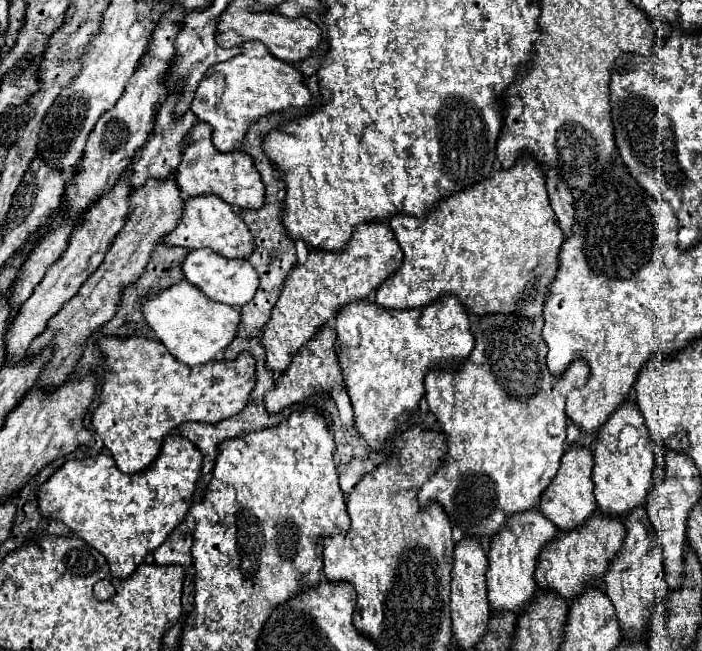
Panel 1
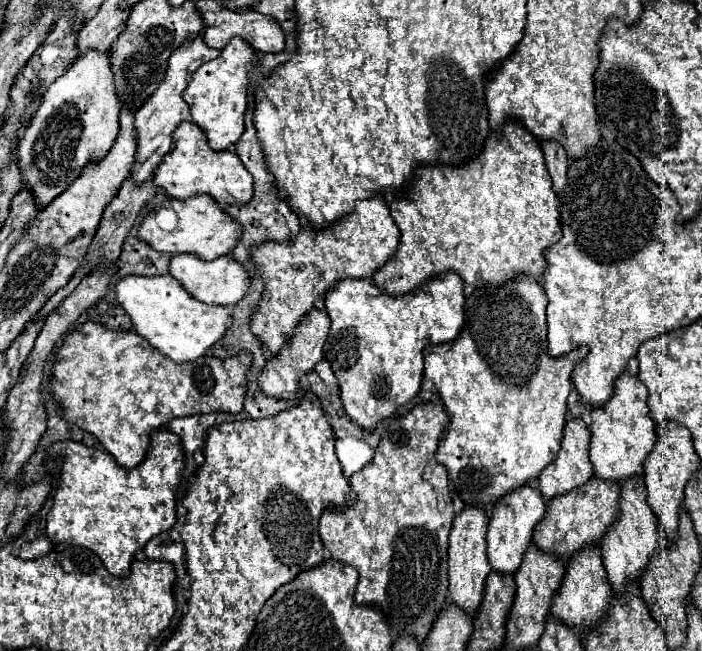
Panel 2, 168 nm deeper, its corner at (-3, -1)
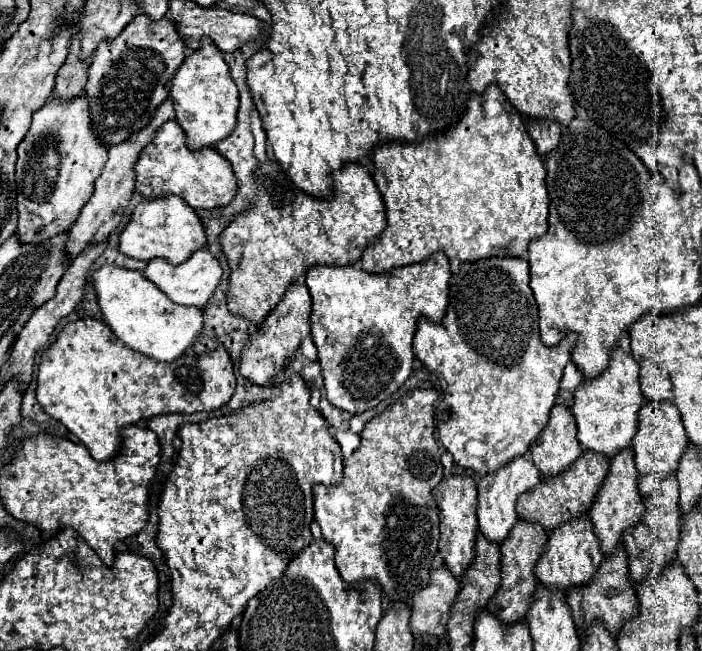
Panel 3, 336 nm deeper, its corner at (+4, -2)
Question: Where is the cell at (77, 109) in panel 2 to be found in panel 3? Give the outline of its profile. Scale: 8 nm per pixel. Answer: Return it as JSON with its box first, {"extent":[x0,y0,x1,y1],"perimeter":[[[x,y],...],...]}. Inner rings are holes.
{"extent":[16,95,106,243],"perimeter":[[[84,95],[76,99],[62,101],[50,97],[42,109],[32,115],[32,127],[28,135],[18,145],[18,163],[16,163],[16,185],[18,185],[18,227],[16,237],[20,243],[42,243],[52,235],[68,231],[80,215],[80,209],[92,197],[94,181],[98,179],[104,159],[106,147],[96,139],[90,127],[90,107]]]}

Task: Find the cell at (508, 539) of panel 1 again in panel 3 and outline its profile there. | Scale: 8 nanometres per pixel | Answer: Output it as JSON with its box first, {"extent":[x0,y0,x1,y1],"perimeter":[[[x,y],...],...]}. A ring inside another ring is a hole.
{"extent":[478,455,540,543],"perimeter":[[[522,455],[520,459],[512,459],[508,467],[500,467],[500,471],[494,471],[492,475],[484,475],[484,479],[478,479],[478,527],[484,537],[488,537],[494,543],[500,543],[508,537],[510,529],[518,521],[516,513],[516,499],[520,493],[530,491],[540,483],[540,473],[536,471],[536,465],[528,455]]]}

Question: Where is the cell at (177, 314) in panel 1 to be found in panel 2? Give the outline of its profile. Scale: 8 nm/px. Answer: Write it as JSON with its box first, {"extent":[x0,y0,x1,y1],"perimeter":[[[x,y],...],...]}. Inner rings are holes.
{"extent":[115,274,231,364],"perimeter":[[[171,274],[151,278],[125,276],[117,282],[115,292],[119,304],[131,316],[135,332],[177,364],[205,356],[207,350],[223,338],[231,322],[231,308],[193,300],[191,294],[187,294],[187,290],[183,290],[183,286],[171,278]]]}

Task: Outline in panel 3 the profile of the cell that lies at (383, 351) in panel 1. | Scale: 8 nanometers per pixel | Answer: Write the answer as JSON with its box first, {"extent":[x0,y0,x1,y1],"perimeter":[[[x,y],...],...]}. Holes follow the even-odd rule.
{"extent":[306,251,450,415],"perimeter":[[[436,251],[422,263],[396,267],[386,273],[368,273],[354,265],[344,267],[310,267],[306,271],[306,285],[312,297],[310,331],[318,349],[318,363],[322,367],[326,399],[350,415],[374,409],[388,399],[412,373],[412,339],[416,323],[422,315],[440,321],[448,305],[450,263],[442,251]]]}

